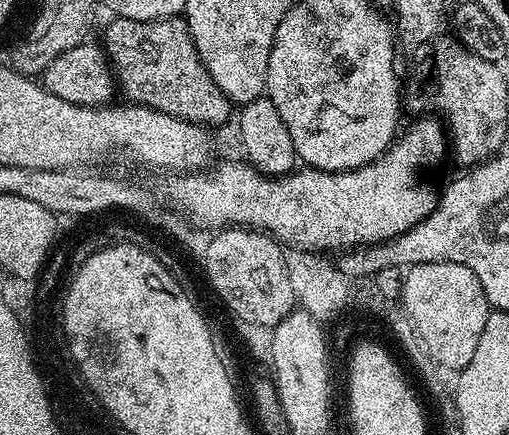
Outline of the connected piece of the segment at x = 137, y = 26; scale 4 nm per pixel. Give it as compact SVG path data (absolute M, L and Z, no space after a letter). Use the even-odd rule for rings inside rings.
M168 16L162 20L122 20L110 19L110 24L105 28L103 47L105 55L113 70L116 83L125 92L129 92L128 99L134 104L146 108L154 108L156 112L171 114L189 124L200 124L210 130L216 130L220 124L230 123L234 115L234 105L215 86L211 74L203 66L199 54L195 50L195 42L191 38L189 28L181 16Z

